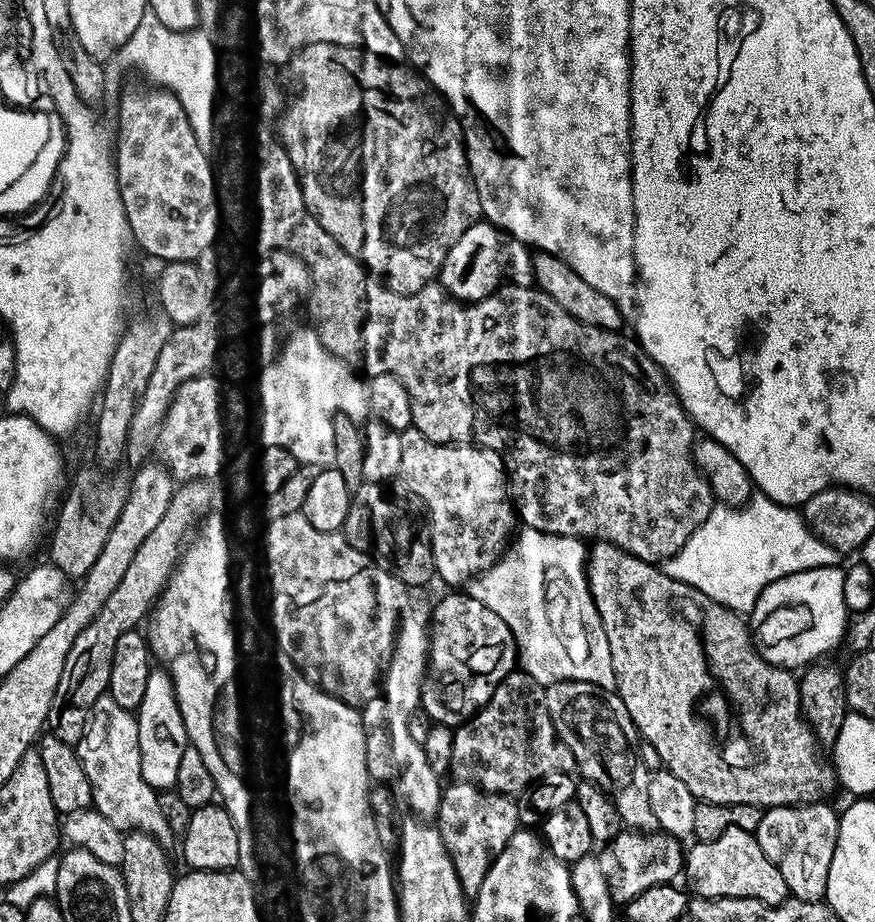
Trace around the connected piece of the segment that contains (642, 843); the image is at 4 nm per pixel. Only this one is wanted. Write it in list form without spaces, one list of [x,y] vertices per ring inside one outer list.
[[[621,830],[608,844],[599,849],[602,875],[606,877],[606,887],[610,890],[612,903],[626,906],[642,890],[650,890],[650,886],[673,883],[676,875],[683,873],[686,868],[686,848],[681,841],[669,832],[653,830],[637,832]]]

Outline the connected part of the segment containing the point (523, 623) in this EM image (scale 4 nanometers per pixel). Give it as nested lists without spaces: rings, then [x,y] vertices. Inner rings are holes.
[[[521,527],[515,533],[506,554],[501,556],[488,571],[480,573],[484,580],[477,576],[480,584],[484,584],[484,592],[480,592],[478,602],[482,602],[490,610],[494,610],[494,614],[498,614],[498,618],[502,618],[502,622],[506,622],[506,626],[512,631],[512,637],[516,640],[519,667],[542,686],[557,684],[563,680],[581,680],[590,682],[594,686],[615,689],[616,679],[614,678],[614,666],[610,662],[610,646],[606,642],[606,630],[602,630],[602,622],[598,618],[598,610],[594,606],[590,590],[587,588],[586,594],[580,594],[580,596],[586,596],[586,608],[566,606],[566,602],[570,602],[566,590],[562,590],[562,592],[550,590],[546,600],[544,600],[544,594],[540,594],[540,598],[536,598],[536,592],[531,590],[534,588],[532,574],[540,572],[540,564],[568,564],[568,568],[570,568],[568,572],[570,572],[572,580],[576,582],[578,576],[572,574],[572,570],[574,570],[572,564],[586,564],[586,544],[585,548],[584,544],[583,539],[575,536],[555,536],[542,530]],[[488,584],[492,584],[492,592],[488,592]],[[566,612],[590,612],[590,614],[586,614],[588,618],[584,618],[586,622],[590,622],[588,628],[592,628],[590,630],[592,634],[588,634],[590,646],[592,646],[592,660],[590,660],[588,672],[570,668],[568,658],[564,662],[562,644],[566,642],[566,630],[562,628],[562,618]]]

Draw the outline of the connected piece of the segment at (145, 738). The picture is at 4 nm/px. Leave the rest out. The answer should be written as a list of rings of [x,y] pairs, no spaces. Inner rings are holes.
[[[149,671],[146,678],[146,694],[142,694],[142,702],[135,717],[138,722],[142,778],[157,790],[175,789],[182,750],[186,750],[190,745],[180,707],[176,702],[176,694],[172,690],[172,677],[167,671]]]

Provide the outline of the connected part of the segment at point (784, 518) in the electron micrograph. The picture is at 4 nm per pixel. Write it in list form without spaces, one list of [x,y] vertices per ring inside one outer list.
[[[756,494],[747,504],[713,506],[706,522],[690,534],[686,546],[663,561],[662,567],[670,578],[702,590],[702,594],[724,608],[748,614],[770,582],[778,582],[778,578],[802,570],[834,568],[840,560],[841,552],[819,540],[795,507]]]

